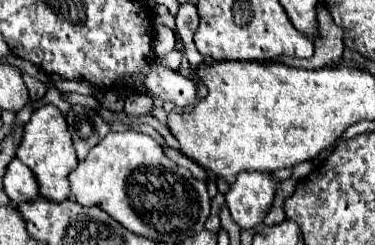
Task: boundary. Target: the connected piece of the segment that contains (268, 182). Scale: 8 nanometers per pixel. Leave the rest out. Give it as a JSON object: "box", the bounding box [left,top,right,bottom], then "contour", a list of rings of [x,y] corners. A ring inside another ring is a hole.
{"box":[227,173,281,229],"contour":[[[239,173],[237,181],[227,191],[227,207],[233,221],[241,229],[253,229],[263,223],[271,211],[277,187],[281,181],[273,179],[271,173]]]}

